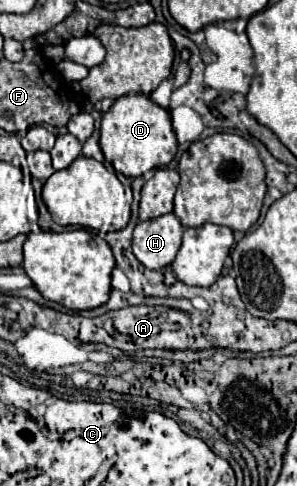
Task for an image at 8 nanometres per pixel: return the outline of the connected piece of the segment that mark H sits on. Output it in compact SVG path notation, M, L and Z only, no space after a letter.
M173 213L143 221L133 231L133 255L147 269L163 269L173 263L181 247L183 225Z

